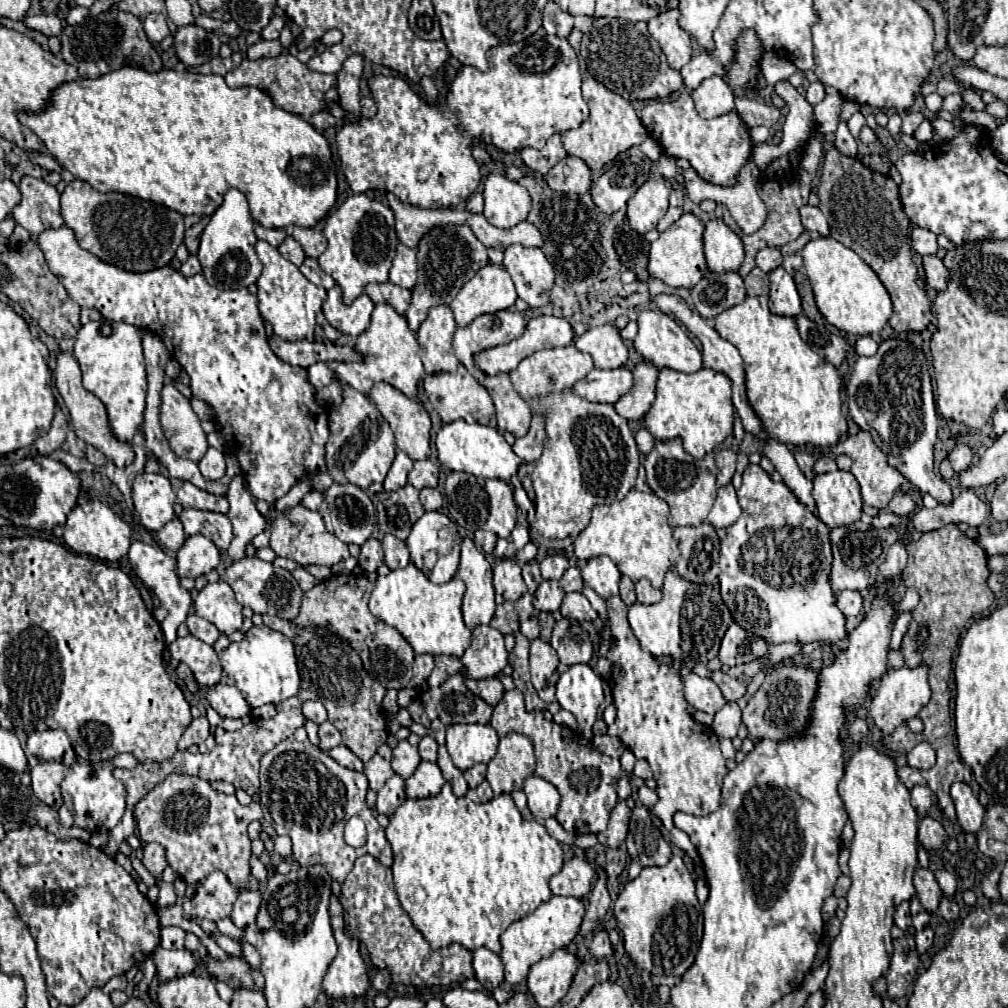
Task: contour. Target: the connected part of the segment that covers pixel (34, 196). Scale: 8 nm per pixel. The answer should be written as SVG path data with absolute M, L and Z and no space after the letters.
M24 175L18 189L22 193L22 201L14 207L12 215L18 225L32 233L32 237L38 237L46 229L58 229L64 225L56 187L44 183L42 179Z

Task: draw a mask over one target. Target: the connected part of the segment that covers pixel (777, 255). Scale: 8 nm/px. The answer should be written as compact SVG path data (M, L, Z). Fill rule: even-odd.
M760 249L758 255L756 255L756 265L764 271L764 273L770 273L772 269L780 267L782 265L782 253L778 249Z

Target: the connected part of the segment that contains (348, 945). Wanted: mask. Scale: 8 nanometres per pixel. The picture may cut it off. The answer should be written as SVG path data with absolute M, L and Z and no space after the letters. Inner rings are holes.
M336 895L330 897L330 921L332 921L332 931L334 939L338 943L338 955L328 967L328 973L322 983L322 991L330 999L350 999L350 997L360 997L368 991L370 979L366 975L364 961L358 951L358 941L348 937L344 933L344 915L342 915L342 905Z

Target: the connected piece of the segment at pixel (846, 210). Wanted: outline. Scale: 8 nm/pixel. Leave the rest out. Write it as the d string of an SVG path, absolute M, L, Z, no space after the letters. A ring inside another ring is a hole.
M828 149L818 183L820 211L830 223L830 235L846 247L854 249L882 279L894 305L890 319L896 331L922 331L930 325L932 311L926 291L916 285L916 265L910 251L910 221L902 211L898 185L892 177L876 173L858 159L842 155L838 149Z

